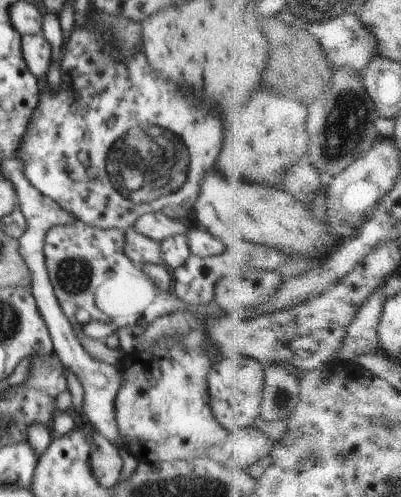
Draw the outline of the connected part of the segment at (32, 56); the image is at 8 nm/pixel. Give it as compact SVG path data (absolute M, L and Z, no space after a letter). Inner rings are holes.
M41 32L36 35L22 35L21 46L27 68L36 78L45 77L52 61L52 48Z

